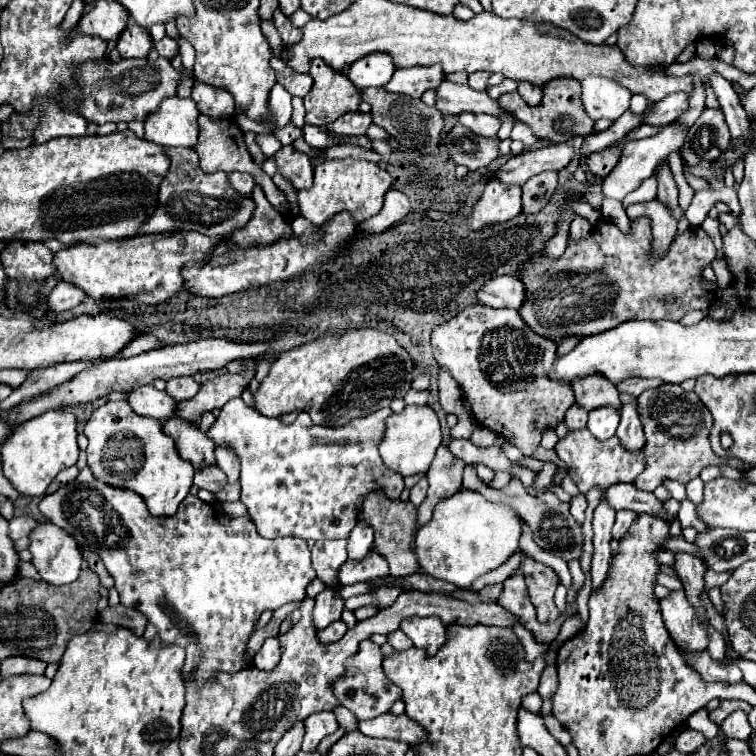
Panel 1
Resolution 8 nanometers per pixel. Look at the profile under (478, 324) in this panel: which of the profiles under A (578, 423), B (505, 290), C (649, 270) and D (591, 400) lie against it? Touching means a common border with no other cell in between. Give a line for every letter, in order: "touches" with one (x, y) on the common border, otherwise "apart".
A: touches (566, 411)
B: touches (496, 307)
C: touches (532, 329)
D: touches (573, 393)

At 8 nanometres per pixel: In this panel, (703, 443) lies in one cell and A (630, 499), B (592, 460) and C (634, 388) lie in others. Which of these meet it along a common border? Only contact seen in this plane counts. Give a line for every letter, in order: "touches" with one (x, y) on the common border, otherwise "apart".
A: touches (640, 489)
B: touches (644, 466)
C: touches (649, 389)

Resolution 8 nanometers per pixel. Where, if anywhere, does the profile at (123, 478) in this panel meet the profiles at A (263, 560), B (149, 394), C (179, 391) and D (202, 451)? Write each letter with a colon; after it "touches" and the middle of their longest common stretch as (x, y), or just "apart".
A: touches (138, 494)
B: touches (141, 415)
C: apart
D: touches (176, 447)

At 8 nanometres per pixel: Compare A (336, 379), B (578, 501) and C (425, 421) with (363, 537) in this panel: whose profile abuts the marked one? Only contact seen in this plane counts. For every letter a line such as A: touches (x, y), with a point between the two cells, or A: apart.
A: apart
B: apart
C: apart

